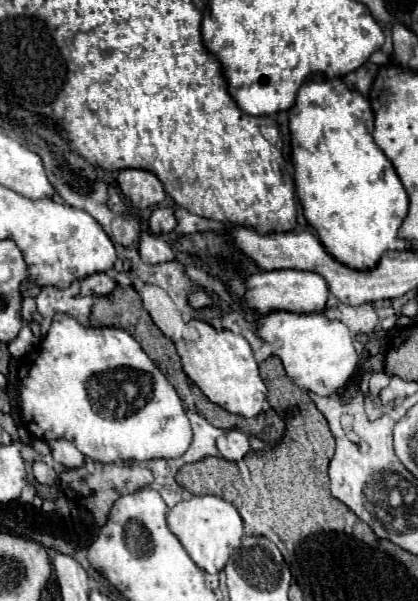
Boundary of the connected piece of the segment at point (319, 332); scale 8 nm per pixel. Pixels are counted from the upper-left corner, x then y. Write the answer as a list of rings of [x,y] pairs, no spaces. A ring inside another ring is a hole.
[[[274,310],[258,318],[256,334],[264,342],[268,342],[272,354],[282,360],[286,374],[292,378],[292,382],[318,396],[334,394],[350,380],[358,366],[358,354],[354,350],[350,330],[338,320],[328,320],[324,314]]]

